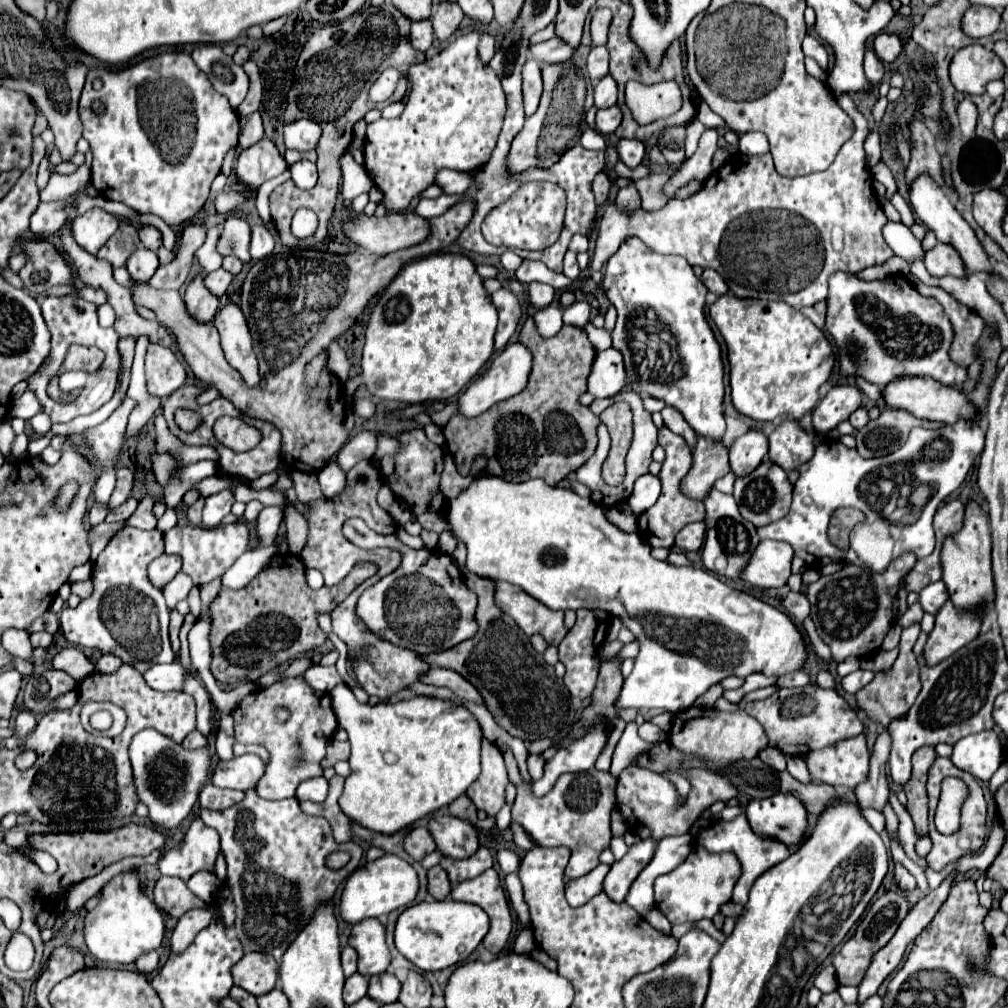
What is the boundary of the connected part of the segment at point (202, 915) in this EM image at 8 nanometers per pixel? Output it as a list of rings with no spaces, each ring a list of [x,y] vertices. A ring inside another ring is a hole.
[[[198,908],[198,910],[190,910],[188,914],[184,914],[184,918],[178,920],[170,938],[172,954],[184,952],[194,942],[196,934],[210,924],[210,920],[212,920],[212,912],[208,908]]]

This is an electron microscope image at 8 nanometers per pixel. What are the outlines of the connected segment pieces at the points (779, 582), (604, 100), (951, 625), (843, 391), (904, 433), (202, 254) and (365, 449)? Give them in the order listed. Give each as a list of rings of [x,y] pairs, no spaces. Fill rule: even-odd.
[[[762,540],[742,580],[758,588],[782,588],[792,574],[792,558],[794,550],[788,542]]]
[[[606,74],[594,88],[594,104],[596,108],[608,108],[608,106],[614,106],[616,104],[616,94],[618,94],[618,88],[616,88],[616,80]]]
[[[946,602],[946,606],[942,606],[936,614],[936,624],[922,652],[926,666],[940,664],[968,642],[972,642],[978,636],[980,622],[982,620],[978,614],[956,612],[952,602]]]
[[[842,384],[830,388],[826,398],[814,408],[812,424],[816,432],[830,432],[840,422],[848,420],[848,416],[860,408],[862,394],[856,386]]]
[[[882,410],[878,420],[870,420],[864,428],[856,432],[856,452],[862,458],[878,458],[898,450],[908,438],[908,432],[916,426],[928,424],[928,428],[938,428],[940,424],[930,420],[920,420],[906,410]]]
[[[217,226],[210,228],[208,231],[208,238],[206,242],[202,244],[202,248],[196,250],[196,258],[200,262],[200,266],[206,270],[206,272],[212,272],[212,270],[218,270],[222,266],[222,256],[218,254],[216,250],[216,244],[218,244],[218,238],[220,238],[220,230]]]
[[[358,432],[336,454],[336,464],[346,474],[360,460],[370,460],[374,456],[374,450],[376,450],[376,434],[374,432]]]

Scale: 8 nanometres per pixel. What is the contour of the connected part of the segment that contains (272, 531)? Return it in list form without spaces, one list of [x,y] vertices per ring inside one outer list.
[[[262,510],[260,516],[258,516],[258,534],[260,534],[260,538],[270,542],[278,532],[280,522],[282,522],[282,510]]]

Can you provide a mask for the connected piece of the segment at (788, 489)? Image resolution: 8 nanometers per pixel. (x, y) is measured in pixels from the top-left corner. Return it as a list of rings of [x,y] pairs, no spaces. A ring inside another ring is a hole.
[[[766,458],[752,474],[748,474],[744,478],[736,478],[734,500],[740,508],[740,514],[744,518],[748,518],[756,528],[760,528],[760,526],[766,526],[766,524],[772,524],[772,522],[784,518],[788,514],[790,502],[792,502],[792,484],[780,466]]]

